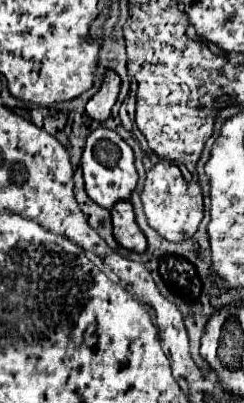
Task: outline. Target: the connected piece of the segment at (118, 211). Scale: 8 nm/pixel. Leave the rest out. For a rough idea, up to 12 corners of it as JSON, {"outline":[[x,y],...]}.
{"outline":[[130,201],[114,205],[114,239],[142,253],[146,237],[136,223]]}

